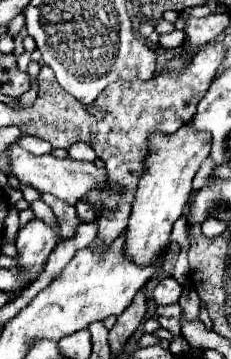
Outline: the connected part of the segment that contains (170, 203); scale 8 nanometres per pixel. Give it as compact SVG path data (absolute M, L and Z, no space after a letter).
M180 127L172 135L152 135L152 147L156 147L156 151L152 151L148 171L144 171L144 179L140 179L130 223L126 227L128 255L132 255L136 263L152 263L152 259L158 259L160 251L170 245L172 225L182 215L188 191L192 189L192 179L210 151L208 135L188 131L188 127Z

